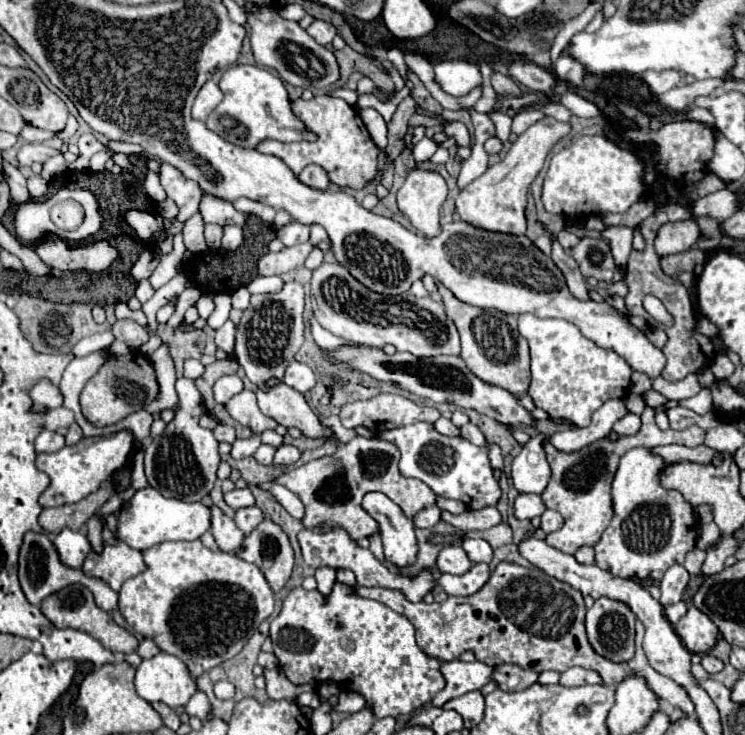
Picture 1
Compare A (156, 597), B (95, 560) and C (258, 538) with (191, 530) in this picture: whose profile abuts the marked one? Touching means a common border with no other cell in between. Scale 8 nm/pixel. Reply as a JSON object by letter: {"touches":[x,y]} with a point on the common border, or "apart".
{"A":{"touches":[170,540]},"B":{"touches":[128,544]},"C":"apart"}

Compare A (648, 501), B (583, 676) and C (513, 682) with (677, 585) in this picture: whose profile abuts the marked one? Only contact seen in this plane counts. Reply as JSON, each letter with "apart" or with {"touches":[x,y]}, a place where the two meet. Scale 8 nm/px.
{"A":{"touches":[668,569]},"B":"apart","C":"apart"}

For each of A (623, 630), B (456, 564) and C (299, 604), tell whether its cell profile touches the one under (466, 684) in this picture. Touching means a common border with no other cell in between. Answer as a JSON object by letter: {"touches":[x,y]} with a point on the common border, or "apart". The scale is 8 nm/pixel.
{"A":"apart","B":"apart","C":{"touches":[442,676]}}

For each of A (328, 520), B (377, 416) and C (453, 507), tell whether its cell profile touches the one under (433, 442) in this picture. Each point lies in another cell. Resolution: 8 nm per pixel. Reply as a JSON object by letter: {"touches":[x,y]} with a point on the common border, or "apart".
{"A":{"touches":[400,469]},"B":{"touches":[406,425]},"C":{"touches":[453,499]}}

